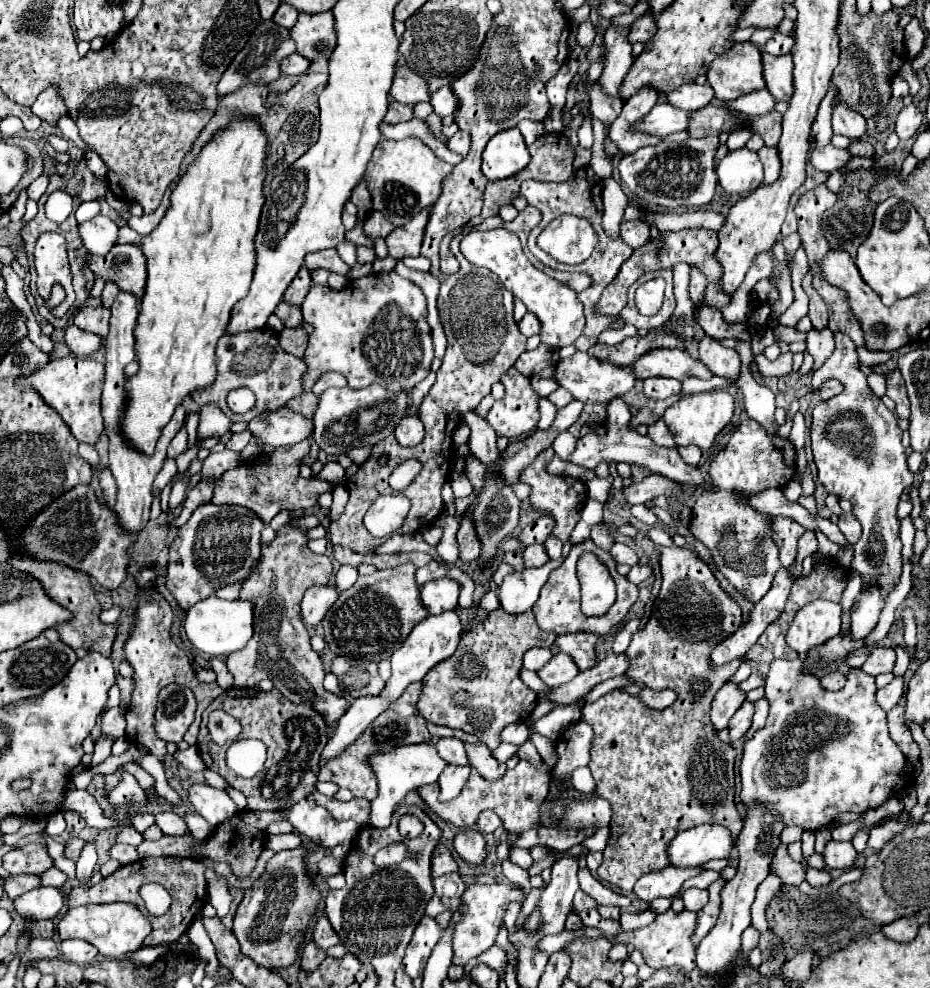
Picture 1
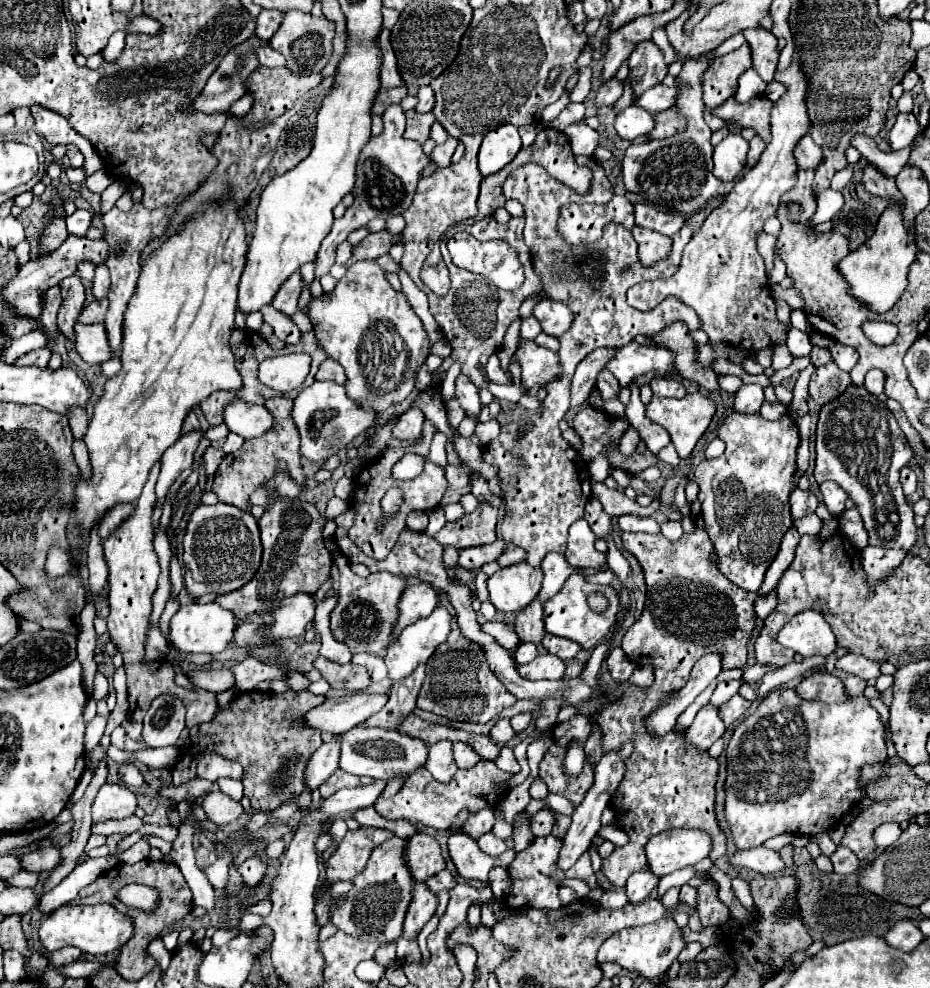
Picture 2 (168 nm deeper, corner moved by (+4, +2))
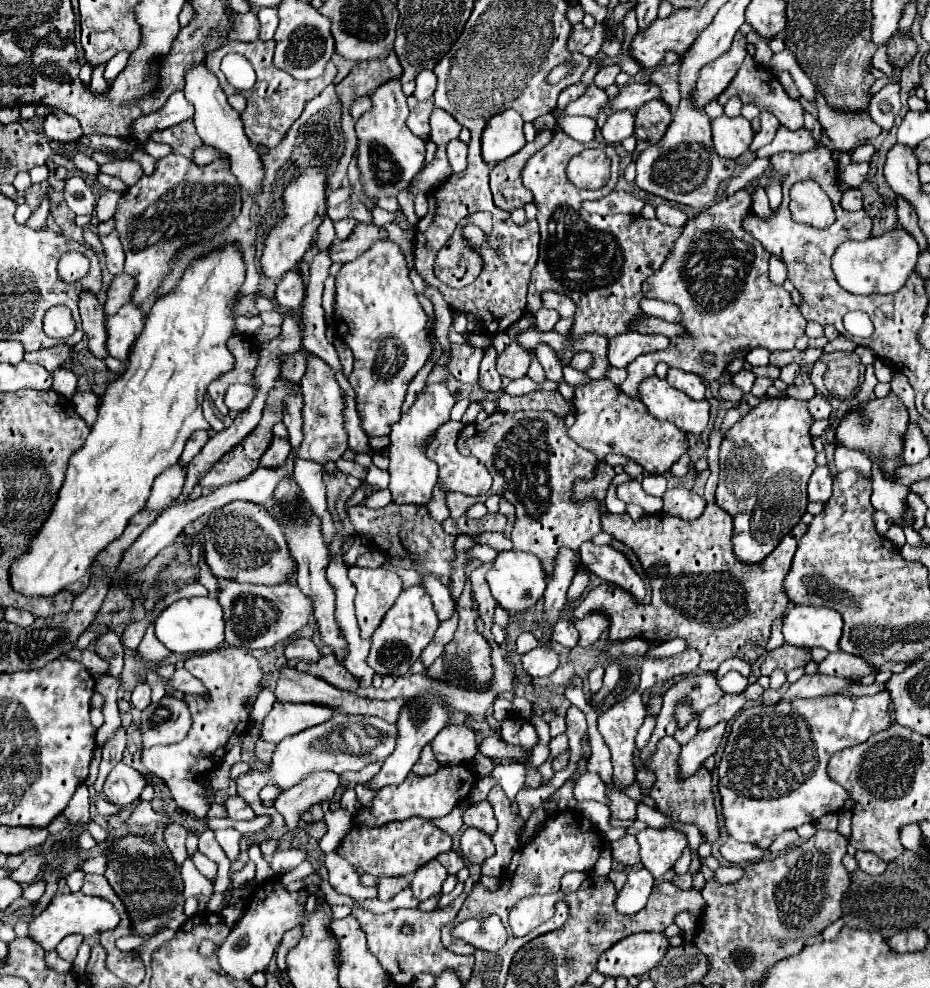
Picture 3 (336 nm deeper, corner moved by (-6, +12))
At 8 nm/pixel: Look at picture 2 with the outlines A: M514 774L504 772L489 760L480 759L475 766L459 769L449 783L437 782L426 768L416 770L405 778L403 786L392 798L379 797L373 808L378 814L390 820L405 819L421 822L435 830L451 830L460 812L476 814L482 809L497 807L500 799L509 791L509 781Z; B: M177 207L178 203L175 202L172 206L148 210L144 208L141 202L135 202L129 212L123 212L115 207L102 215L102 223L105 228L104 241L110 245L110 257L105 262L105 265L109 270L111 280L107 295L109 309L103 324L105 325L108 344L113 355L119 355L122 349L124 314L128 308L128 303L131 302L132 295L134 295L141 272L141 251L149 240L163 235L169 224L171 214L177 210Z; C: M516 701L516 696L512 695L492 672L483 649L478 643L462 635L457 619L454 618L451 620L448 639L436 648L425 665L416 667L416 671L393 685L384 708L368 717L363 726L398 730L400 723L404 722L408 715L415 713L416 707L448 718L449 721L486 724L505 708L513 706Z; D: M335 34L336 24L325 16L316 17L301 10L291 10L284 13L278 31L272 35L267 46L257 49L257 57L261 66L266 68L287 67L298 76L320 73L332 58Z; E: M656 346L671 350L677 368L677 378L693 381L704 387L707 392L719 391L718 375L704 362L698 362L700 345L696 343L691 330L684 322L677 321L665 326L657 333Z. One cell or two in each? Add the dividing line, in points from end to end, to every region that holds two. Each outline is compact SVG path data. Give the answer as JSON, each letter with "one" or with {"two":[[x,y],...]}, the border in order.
{"A":"one","B":"one","C":{"two":[[425,665],[423,682],[416,697],[417,706]]},"D":{"two":[[267,44],[282,54],[287,66]]},"E":"one"}

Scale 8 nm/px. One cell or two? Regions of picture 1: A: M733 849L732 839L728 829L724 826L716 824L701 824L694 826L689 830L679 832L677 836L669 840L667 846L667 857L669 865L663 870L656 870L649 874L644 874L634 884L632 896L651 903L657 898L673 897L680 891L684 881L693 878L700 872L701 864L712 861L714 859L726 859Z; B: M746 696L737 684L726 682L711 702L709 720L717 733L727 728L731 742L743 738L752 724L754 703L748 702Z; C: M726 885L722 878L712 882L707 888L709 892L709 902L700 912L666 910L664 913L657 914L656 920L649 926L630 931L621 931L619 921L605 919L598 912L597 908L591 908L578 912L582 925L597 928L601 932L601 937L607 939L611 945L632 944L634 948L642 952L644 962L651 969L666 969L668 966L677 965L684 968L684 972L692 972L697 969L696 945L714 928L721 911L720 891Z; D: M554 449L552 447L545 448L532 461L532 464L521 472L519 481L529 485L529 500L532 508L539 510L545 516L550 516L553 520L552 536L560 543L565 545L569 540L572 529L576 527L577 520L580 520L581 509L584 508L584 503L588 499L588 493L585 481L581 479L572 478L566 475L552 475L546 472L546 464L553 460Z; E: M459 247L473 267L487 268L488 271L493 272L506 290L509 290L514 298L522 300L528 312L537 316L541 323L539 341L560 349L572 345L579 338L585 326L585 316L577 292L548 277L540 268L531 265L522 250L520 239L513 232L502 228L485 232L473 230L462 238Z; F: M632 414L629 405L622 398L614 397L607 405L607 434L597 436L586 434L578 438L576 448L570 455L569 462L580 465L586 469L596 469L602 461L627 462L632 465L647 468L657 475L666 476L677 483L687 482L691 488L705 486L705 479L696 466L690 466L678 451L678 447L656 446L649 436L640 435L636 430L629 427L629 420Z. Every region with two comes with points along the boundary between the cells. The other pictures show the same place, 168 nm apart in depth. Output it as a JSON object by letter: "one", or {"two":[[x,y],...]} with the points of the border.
{"A":{"two":[[669,865],[685,867],[700,867]]},"B":{"two":[[745,699],[729,718],[727,727]]},"C":{"two":[[697,913],[696,925],[690,937],[695,945]]},"D":"one","E":"one","F":"one"}

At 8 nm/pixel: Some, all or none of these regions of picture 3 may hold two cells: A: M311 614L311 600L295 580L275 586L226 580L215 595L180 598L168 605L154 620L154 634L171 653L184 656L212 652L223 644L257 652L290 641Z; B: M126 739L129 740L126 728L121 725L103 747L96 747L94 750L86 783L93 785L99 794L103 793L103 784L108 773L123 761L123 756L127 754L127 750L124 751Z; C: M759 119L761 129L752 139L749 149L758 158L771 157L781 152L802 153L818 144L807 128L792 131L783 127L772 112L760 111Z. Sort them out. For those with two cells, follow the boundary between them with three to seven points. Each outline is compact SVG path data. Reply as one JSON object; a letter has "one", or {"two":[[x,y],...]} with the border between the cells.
{"A":{"two":[[215,595],[221,606],[224,621],[224,643]]},"B":{"two":[[101,747],[98,773],[92,782],[93,784]]},"C":{"two":[[780,126],[767,143],[754,151]]}}

